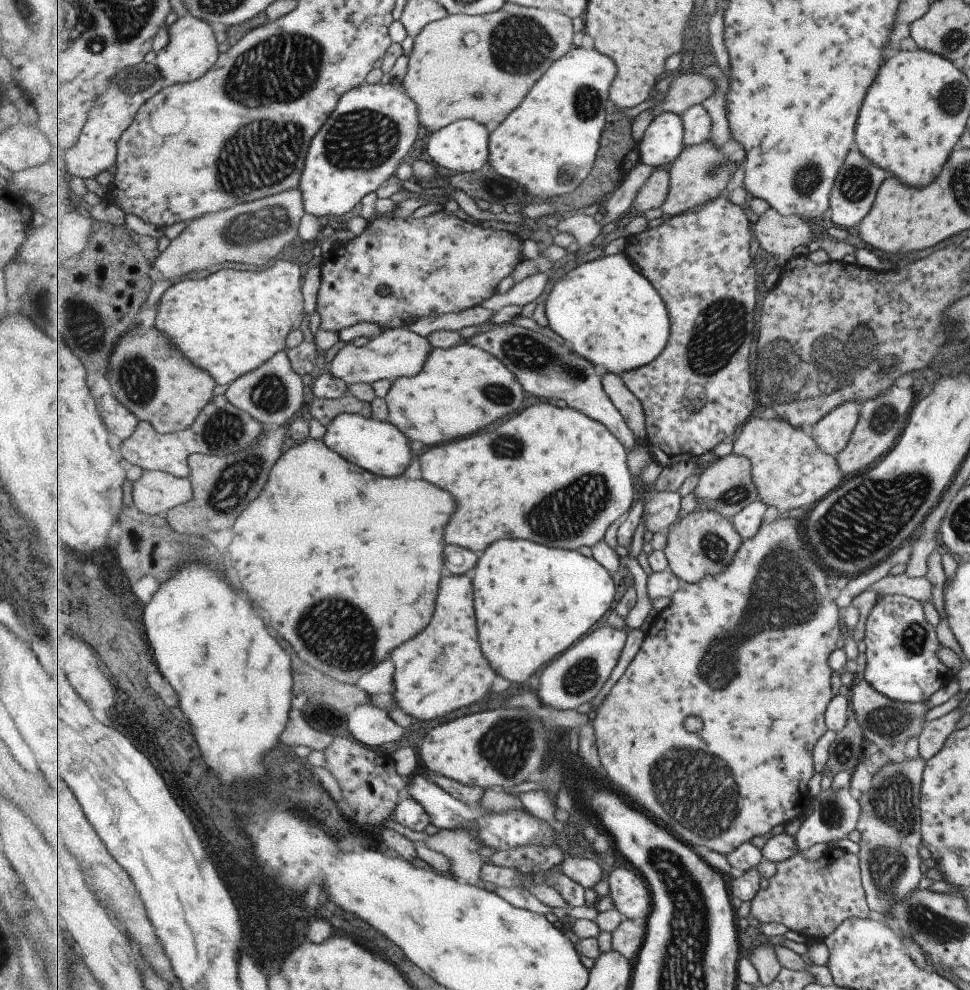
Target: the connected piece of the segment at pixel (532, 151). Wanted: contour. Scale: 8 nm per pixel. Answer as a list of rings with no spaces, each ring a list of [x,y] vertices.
[[[574,47],[535,84],[522,106],[492,130],[490,165],[502,176],[523,184],[535,197],[551,199],[576,192],[597,166],[609,110],[614,104],[611,88],[618,75],[619,64],[611,56],[596,48]]]

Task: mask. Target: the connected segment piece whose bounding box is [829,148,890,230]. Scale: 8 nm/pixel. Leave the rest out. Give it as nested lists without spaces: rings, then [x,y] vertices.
[[[858,148],[847,154],[843,166],[838,172],[838,178],[831,188],[831,211],[829,217],[836,227],[845,230],[859,225],[874,208],[875,198],[881,184],[890,177],[888,171],[878,168],[871,160],[861,153]]]

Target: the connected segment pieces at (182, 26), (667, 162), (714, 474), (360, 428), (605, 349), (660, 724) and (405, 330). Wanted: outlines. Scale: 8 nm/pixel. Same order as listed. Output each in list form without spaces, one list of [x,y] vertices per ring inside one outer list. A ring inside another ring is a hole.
[[[188,13],[179,18],[168,30],[171,39],[168,45],[158,52],[156,64],[169,84],[196,82],[219,63],[220,42],[216,38],[214,28],[206,20],[200,20],[192,13]]]
[[[672,111],[659,114],[641,142],[642,162],[656,170],[670,168],[687,146],[683,115]]]
[[[734,452],[728,456],[721,457],[718,462],[713,463],[704,470],[696,496],[706,502],[699,505],[699,507],[714,509],[729,519],[739,515],[751,504],[762,500],[759,484],[756,484],[755,481],[754,464],[750,457]]]
[[[358,413],[341,414],[330,426],[324,440],[336,452],[378,476],[399,477],[414,460],[411,438],[397,425]]]
[[[621,253],[575,268],[556,283],[546,300],[549,326],[601,371],[621,376],[654,363],[672,338],[664,298],[628,259],[627,254]]]
[[[780,515],[772,522],[764,521],[760,532],[744,542],[734,562],[723,573],[708,575],[699,583],[682,582],[683,585],[672,598],[671,605],[662,610],[651,624],[640,654],[593,717],[601,761],[613,786],[622,790],[626,797],[634,798],[636,804],[644,806],[648,812],[652,812],[652,816],[656,816],[662,824],[672,828],[672,832],[676,832],[682,840],[686,840],[692,846],[707,846],[720,854],[730,855],[743,844],[750,843],[756,836],[770,834],[776,826],[786,826],[793,820],[804,818],[804,812],[810,806],[810,798],[804,796],[808,796],[810,792],[808,782],[812,780],[812,776],[816,776],[814,748],[820,736],[826,732],[824,712],[827,712],[828,704],[834,698],[830,690],[832,670],[828,666],[828,656],[836,650],[842,634],[838,606],[828,596],[826,572],[824,568],[818,568],[818,564],[820,562],[816,550],[809,545],[799,516],[788,518]],[[690,716],[702,716],[706,722],[706,730],[702,730],[700,734],[690,734],[684,726],[684,722]]]
[[[406,325],[395,329],[380,330],[378,336],[363,347],[358,347],[353,343],[344,345],[331,362],[329,369],[349,385],[356,384],[356,382],[372,383],[376,380],[384,380],[384,378],[396,382],[404,377],[418,376],[427,366],[428,359],[435,350],[429,337],[414,332],[411,325]]]

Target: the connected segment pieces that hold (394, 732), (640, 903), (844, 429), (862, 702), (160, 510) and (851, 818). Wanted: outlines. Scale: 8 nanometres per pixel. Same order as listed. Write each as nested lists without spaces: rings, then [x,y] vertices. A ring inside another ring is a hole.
[[[375,705],[358,707],[349,716],[348,724],[356,739],[373,748],[400,742],[406,736],[406,729]]]
[[[617,868],[607,880],[616,908],[628,919],[647,921],[653,911],[653,892],[640,870]]]
[[[848,402],[824,416],[813,428],[813,437],[822,452],[837,456],[848,445],[860,416],[861,406]]]
[[[863,678],[860,682],[854,683],[852,690],[852,700],[849,704],[850,710],[854,711],[855,718],[863,733],[863,739],[867,745],[877,749],[888,748],[888,746],[898,746],[908,742],[910,738],[919,738],[922,728],[927,724],[924,722],[924,716],[929,711],[922,703],[900,703],[890,700],[882,694],[879,694]]]
[[[162,470],[146,471],[142,480],[135,482],[134,504],[140,512],[167,515],[168,512],[194,500],[191,478],[178,478]]]
[[[828,788],[814,798],[813,813],[803,821],[795,836],[799,852],[817,843],[838,842],[856,827],[860,804],[848,788]]]

